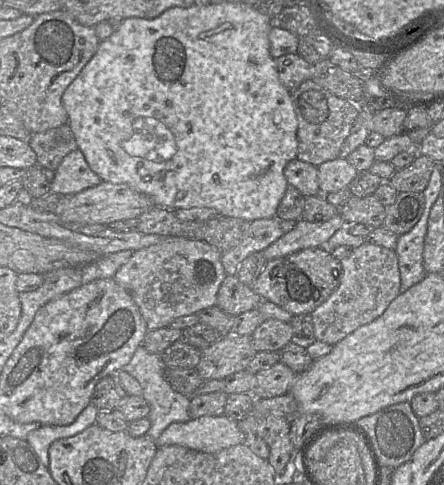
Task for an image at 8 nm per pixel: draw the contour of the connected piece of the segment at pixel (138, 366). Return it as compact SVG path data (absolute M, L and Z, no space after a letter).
M143 345L139 346L131 361L122 370L131 374L142 386L143 397L150 405L150 413L147 418L151 426L146 435L157 440L162 432L174 422L187 422L191 419L189 406L191 397L184 396L176 392L165 377L167 365L162 359L162 354L150 353Z

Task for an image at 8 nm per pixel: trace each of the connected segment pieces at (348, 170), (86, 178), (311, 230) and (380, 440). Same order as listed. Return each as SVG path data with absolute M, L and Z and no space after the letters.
M344 158L322 163L317 167L320 193L327 195L347 189L357 176L357 170Z
M77 148L67 154L50 183L50 193L73 195L102 183L91 170L83 153Z
M340 214L325 222L309 222L301 218L291 231L267 247L263 255L271 261L304 249L320 247L345 225Z
M408 401L387 406L356 422L356 426L370 438L383 467L399 467L426 441L420 428L420 418L413 412Z

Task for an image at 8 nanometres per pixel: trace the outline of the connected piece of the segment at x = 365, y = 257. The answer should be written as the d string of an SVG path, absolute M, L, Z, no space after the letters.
M364 243L340 262L342 277L338 288L311 313L315 339L330 345L335 345L359 327L378 318L401 292L395 250Z

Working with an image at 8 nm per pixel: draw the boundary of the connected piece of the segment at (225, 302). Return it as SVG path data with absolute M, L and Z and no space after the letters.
M227 275L219 288L216 306L236 317L256 309L262 301L250 286L240 282L235 275Z

